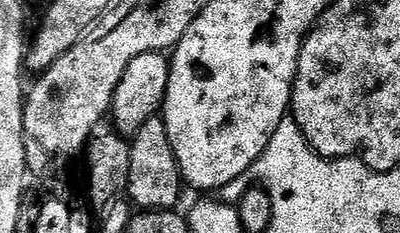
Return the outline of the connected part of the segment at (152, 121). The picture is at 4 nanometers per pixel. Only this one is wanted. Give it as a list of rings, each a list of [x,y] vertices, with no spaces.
[[[161,115],[148,118],[148,122],[140,126],[140,130],[129,141],[129,145],[131,161],[126,186],[129,199],[135,205],[138,203],[139,209],[147,212],[168,212],[177,209],[184,181],[178,169],[178,160],[174,157],[174,148],[168,142],[168,134]]]

